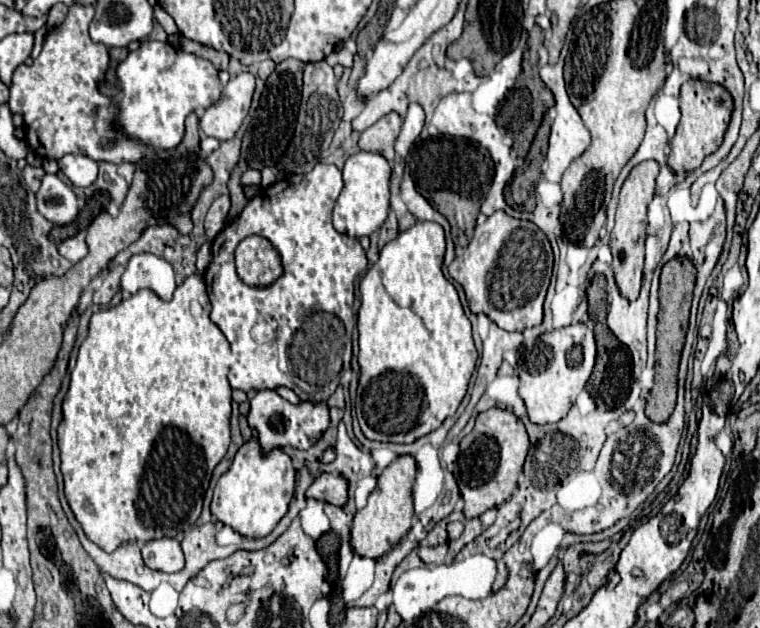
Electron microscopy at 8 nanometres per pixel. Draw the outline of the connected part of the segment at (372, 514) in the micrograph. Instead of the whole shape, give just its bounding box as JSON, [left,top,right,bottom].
[351,456,415,560]

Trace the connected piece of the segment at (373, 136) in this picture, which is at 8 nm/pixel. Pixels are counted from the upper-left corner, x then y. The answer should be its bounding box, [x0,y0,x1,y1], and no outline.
[359,112,401,164]

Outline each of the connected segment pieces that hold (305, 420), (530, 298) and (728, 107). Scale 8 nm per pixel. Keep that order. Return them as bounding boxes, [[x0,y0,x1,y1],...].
[[247,390,329,454],[449,212,553,332],[669,80,733,172]]

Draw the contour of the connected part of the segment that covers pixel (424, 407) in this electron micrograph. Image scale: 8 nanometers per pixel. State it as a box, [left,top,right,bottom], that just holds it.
[355,222,477,444]

